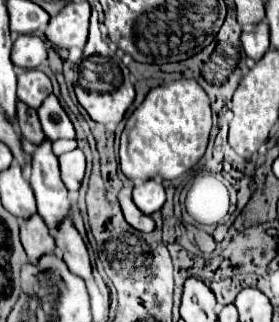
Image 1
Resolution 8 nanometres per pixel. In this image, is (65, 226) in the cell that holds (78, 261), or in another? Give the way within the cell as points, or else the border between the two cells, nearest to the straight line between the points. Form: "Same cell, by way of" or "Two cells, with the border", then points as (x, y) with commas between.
Same cell, by way of (73, 244)

